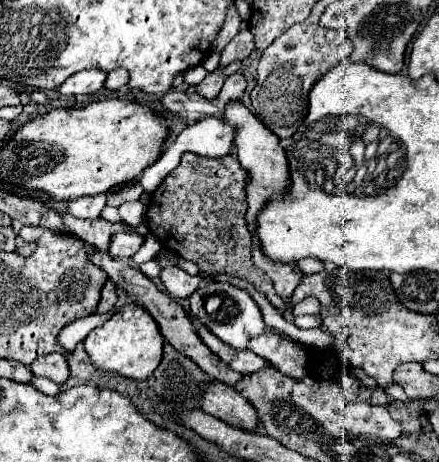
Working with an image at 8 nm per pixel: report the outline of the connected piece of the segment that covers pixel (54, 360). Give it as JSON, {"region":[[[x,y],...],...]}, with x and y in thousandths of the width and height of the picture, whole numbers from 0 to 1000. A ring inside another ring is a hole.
{"region":[[[112,764],[112,768],[89,773],[84,781],[75,781],[71,803],[80,816],[107,816],[107,820],[125,825],[130,833],[144,833],[162,812],[153,773],[144,764]]]}

